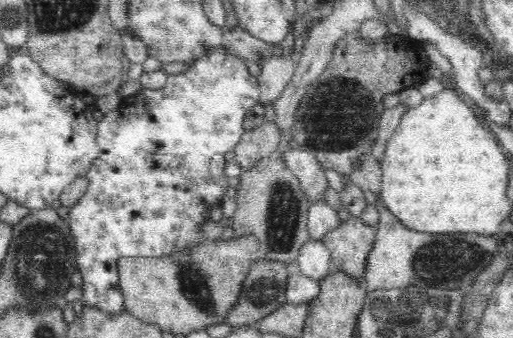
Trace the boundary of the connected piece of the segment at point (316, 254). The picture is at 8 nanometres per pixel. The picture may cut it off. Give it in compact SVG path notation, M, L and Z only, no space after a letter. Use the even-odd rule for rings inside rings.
M313 239L301 246L296 260L303 276L318 281L331 273L334 267L331 260L331 251L325 246L325 243Z

